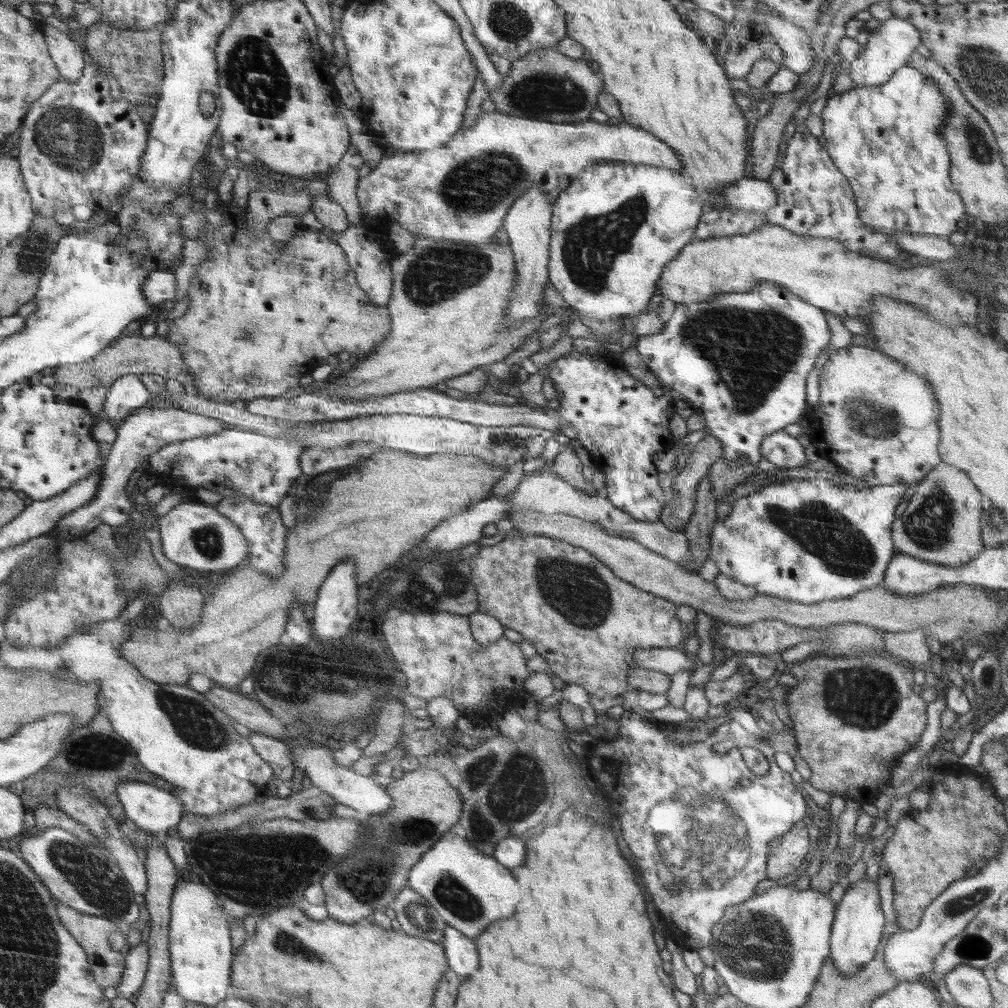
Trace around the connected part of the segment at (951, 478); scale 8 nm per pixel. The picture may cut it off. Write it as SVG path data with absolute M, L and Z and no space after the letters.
M938 463L922 480L916 492L905 501L891 526L896 551L920 560L946 566L958 566L976 558L984 547L980 537L982 493L957 466Z

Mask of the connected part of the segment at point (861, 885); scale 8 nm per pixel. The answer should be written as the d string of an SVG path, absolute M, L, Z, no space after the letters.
M866 876L853 882L845 890L841 902L835 906L835 918L832 924L830 937L830 957L833 958L836 968L844 974L856 974L863 964L870 962L877 951L877 946L883 940L885 921L880 906L878 884L870 881Z

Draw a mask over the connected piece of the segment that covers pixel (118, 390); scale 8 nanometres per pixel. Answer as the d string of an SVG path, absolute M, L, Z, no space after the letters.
M124 375L108 388L102 411L105 420L116 429L131 411L140 409L150 400L151 394L139 375Z

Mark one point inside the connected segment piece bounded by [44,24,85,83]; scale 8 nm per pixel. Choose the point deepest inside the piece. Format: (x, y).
(67, 56)

